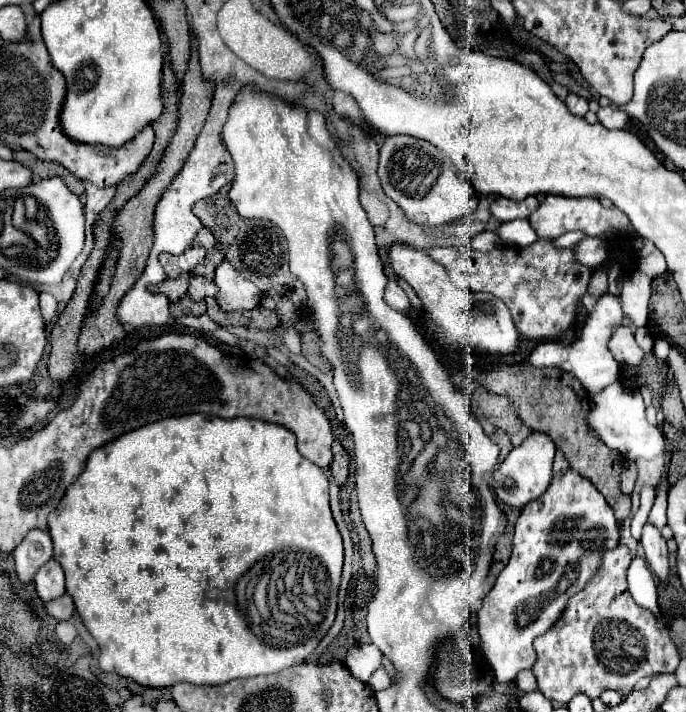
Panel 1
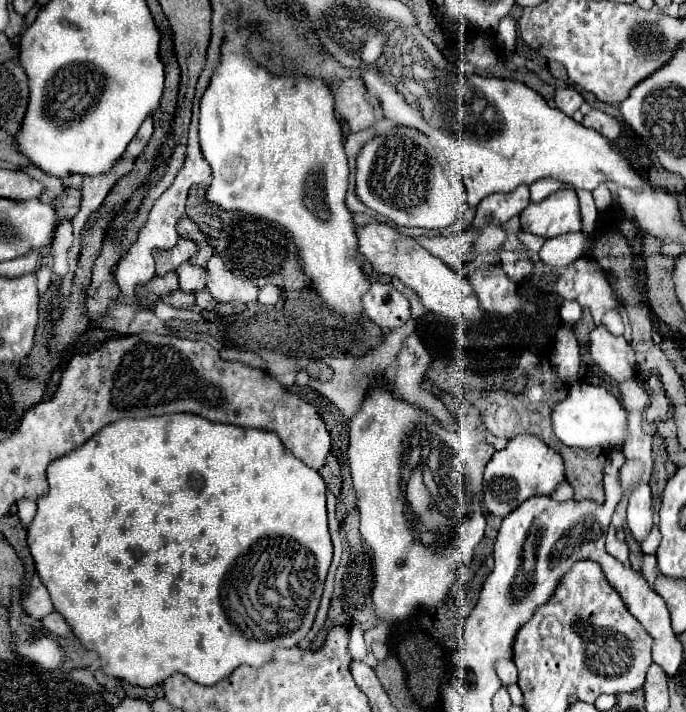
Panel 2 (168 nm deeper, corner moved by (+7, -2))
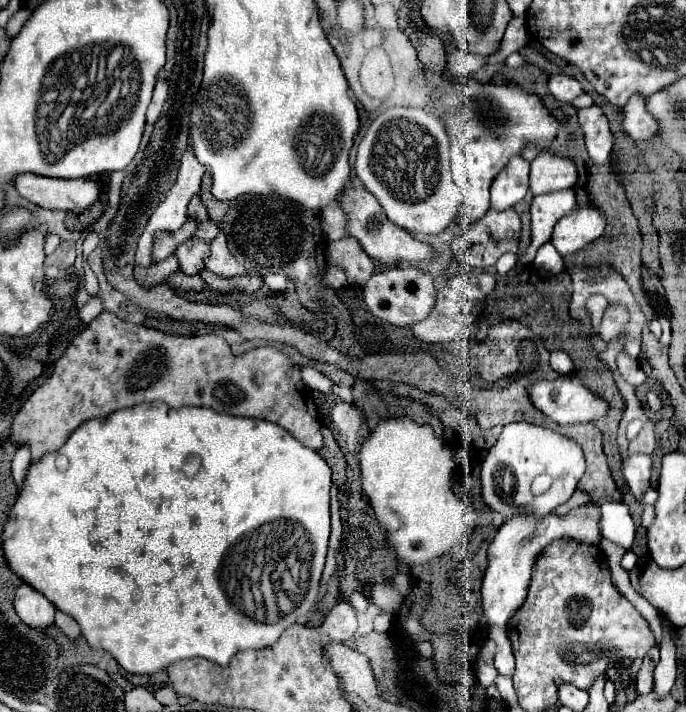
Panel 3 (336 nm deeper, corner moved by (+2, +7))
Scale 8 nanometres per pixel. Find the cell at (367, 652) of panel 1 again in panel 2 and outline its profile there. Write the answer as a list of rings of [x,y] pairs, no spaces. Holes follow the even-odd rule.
[[[360,626],[352,628],[352,636],[350,636],[350,654],[352,654],[352,660],[362,660],[364,654],[366,654],[366,644],[362,634],[364,632],[362,632]]]

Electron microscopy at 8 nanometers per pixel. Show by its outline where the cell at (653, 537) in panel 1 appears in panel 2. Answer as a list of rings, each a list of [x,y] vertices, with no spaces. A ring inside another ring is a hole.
[[[640,482],[630,492],[628,528],[638,542],[642,542],[652,528],[652,494],[646,482]]]

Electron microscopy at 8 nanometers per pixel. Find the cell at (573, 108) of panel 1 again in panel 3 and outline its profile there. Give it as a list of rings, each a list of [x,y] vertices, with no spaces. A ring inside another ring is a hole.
[[[551,75],[549,91],[557,101],[563,101],[563,103],[571,103],[575,97],[579,97],[583,93],[581,83],[567,75]]]

